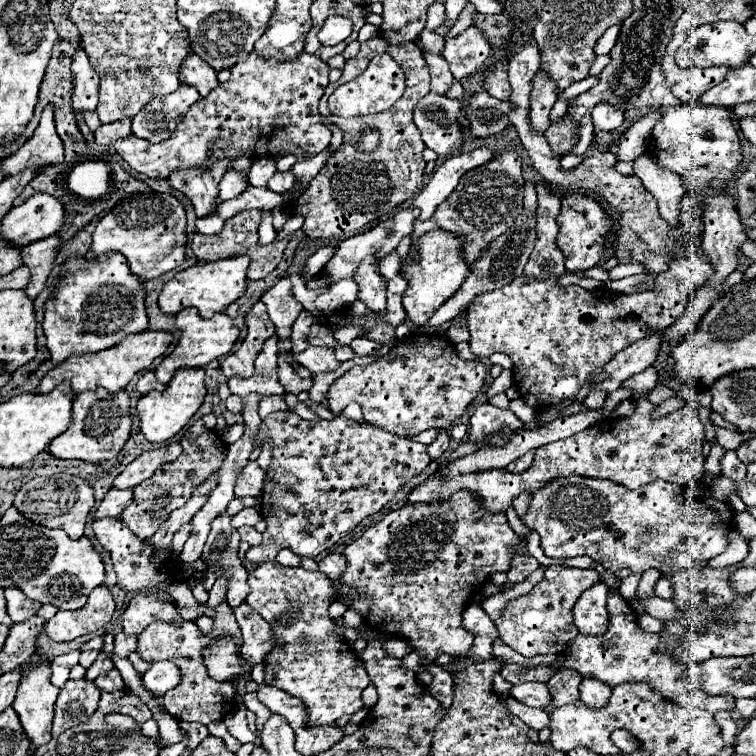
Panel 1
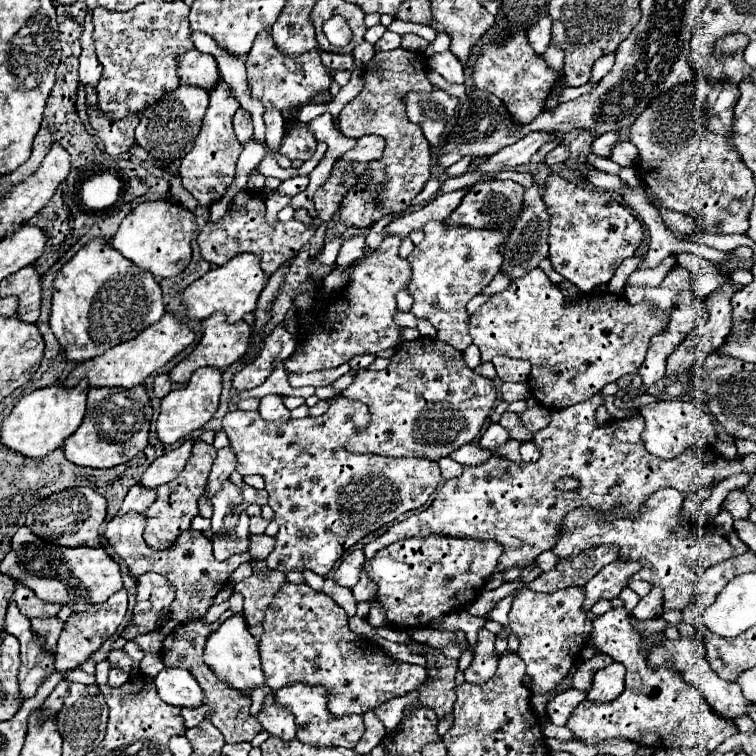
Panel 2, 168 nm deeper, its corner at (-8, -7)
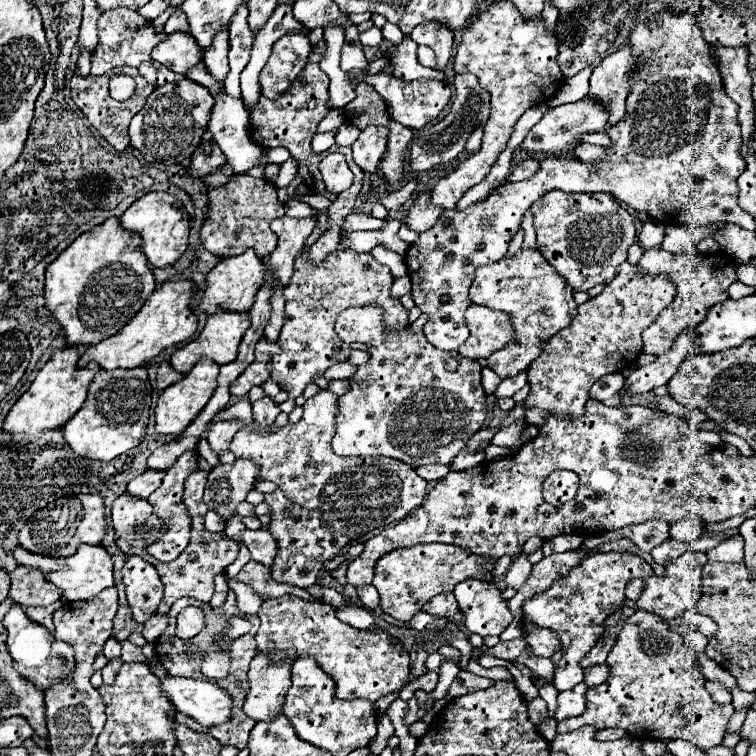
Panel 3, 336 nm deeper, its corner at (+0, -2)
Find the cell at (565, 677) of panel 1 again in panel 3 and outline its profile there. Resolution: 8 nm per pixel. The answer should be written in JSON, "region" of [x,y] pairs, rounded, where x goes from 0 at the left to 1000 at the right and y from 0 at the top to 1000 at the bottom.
{"region":[[[796,843],[772,869],[770,869],[770,874],[767,874],[767,882],[770,885],[775,885],[775,882],[780,882],[780,880],[791,880],[791,877],[802,877],[802,869],[804,869],[804,861],[807,861],[807,856],[815,851],[815,843]]]}

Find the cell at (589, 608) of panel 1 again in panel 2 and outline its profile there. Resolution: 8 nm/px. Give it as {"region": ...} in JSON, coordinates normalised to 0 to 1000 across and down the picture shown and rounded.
{"region":[[[810,804],[802,812],[783,817],[780,847],[794,862],[810,868],[815,876],[823,876],[828,881],[828,910],[810,929],[788,931],[772,926],[772,931],[765,931],[762,942],[757,942],[757,950],[751,950],[749,958],[759,968],[762,979],[767,979],[775,987],[788,987],[810,976],[828,976],[844,981],[847,987],[860,989],[926,987],[934,992],[944,992],[952,981],[974,971],[976,968],[974,958],[955,952],[937,934],[931,918],[926,918],[918,907],[907,905],[899,897],[899,892],[894,892],[886,884],[862,886],[854,881],[860,854],[865,849],[873,849],[873,844],[868,847],[862,841],[857,841],[857,847],[849,844],[847,839],[841,839],[833,820],[836,815],[828,812],[825,804]]]}

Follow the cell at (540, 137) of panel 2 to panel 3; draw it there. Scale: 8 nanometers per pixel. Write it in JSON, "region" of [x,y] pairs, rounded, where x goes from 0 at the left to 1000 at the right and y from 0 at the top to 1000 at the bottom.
{"region":[[[772,128],[765,136],[725,144],[725,149],[696,179],[690,194],[698,200],[720,200],[720,202],[738,205],[743,200],[757,200],[762,192],[767,192],[765,179],[796,173],[802,168],[802,163],[804,163],[804,147],[799,147],[799,142],[794,142],[794,136],[783,136],[783,131]]]}

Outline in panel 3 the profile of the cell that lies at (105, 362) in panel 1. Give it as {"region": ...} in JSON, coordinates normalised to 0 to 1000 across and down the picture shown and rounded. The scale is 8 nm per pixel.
{"region":[[[251,369],[217,372],[201,385],[201,390],[196,393],[196,401],[190,401],[190,406],[153,443],[132,451],[124,459],[116,459],[116,464],[106,472],[106,483],[114,483],[116,478],[127,478],[140,491],[148,491],[156,485],[177,488],[185,483],[196,483],[214,462],[251,448],[262,433],[262,419],[251,409],[257,388],[259,388],[259,380]]]}

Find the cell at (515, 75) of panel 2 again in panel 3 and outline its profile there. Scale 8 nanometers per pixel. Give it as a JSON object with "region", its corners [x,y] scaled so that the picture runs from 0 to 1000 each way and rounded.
{"region":[[[659,1],[630,17],[611,41],[611,57],[601,75],[603,97],[627,97],[632,110],[648,123],[651,152],[640,168],[640,184],[632,202],[619,208],[593,234],[571,250],[571,269],[587,276],[601,276],[608,261],[635,242],[653,218],[661,200],[667,200],[683,160],[690,149],[717,134],[728,131],[746,110],[746,99],[735,81],[738,52],[720,41],[720,25],[693,25],[675,1]]]}

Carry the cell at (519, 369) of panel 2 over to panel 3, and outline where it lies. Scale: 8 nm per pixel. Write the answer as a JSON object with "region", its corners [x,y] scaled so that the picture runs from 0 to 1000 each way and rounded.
{"region":[[[688,329],[677,340],[664,340],[656,348],[632,353],[630,369],[622,380],[624,401],[672,414],[681,437],[680,448],[646,472],[646,485],[664,501],[698,488],[698,483],[714,470],[717,454],[751,433],[762,419],[765,403],[757,390],[757,380],[735,361],[712,329]]]}

